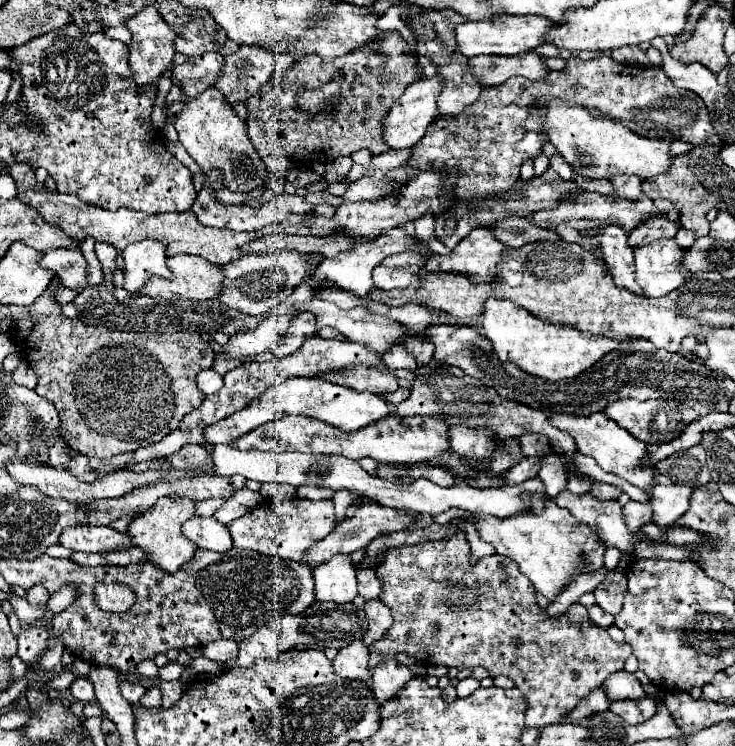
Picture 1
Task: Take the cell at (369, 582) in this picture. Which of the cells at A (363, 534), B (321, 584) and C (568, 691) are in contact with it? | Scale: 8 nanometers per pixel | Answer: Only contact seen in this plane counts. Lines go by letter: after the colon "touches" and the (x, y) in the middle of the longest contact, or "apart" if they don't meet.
A: apart
B: touches (356, 581)
C: touches (379, 581)

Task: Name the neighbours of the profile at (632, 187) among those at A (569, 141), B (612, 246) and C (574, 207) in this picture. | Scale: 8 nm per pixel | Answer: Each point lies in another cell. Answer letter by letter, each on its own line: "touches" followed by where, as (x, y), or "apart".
A: touches (627, 174)
B: apart
C: touches (622, 199)

